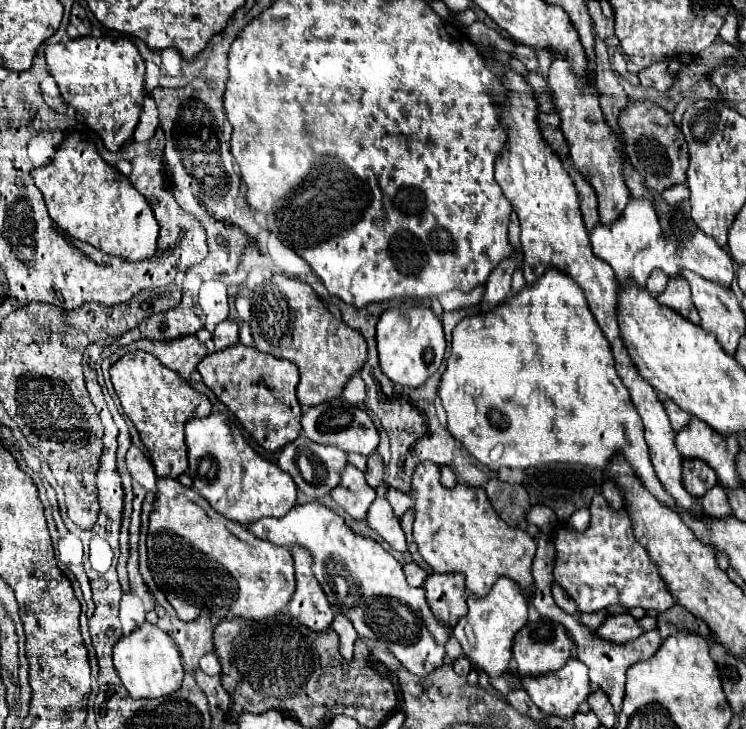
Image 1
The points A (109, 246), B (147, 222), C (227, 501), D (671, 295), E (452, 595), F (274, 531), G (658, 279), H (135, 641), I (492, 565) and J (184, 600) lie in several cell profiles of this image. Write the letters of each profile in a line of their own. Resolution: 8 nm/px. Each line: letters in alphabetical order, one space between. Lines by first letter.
A B
C
D
E
F
G
H
I
J

